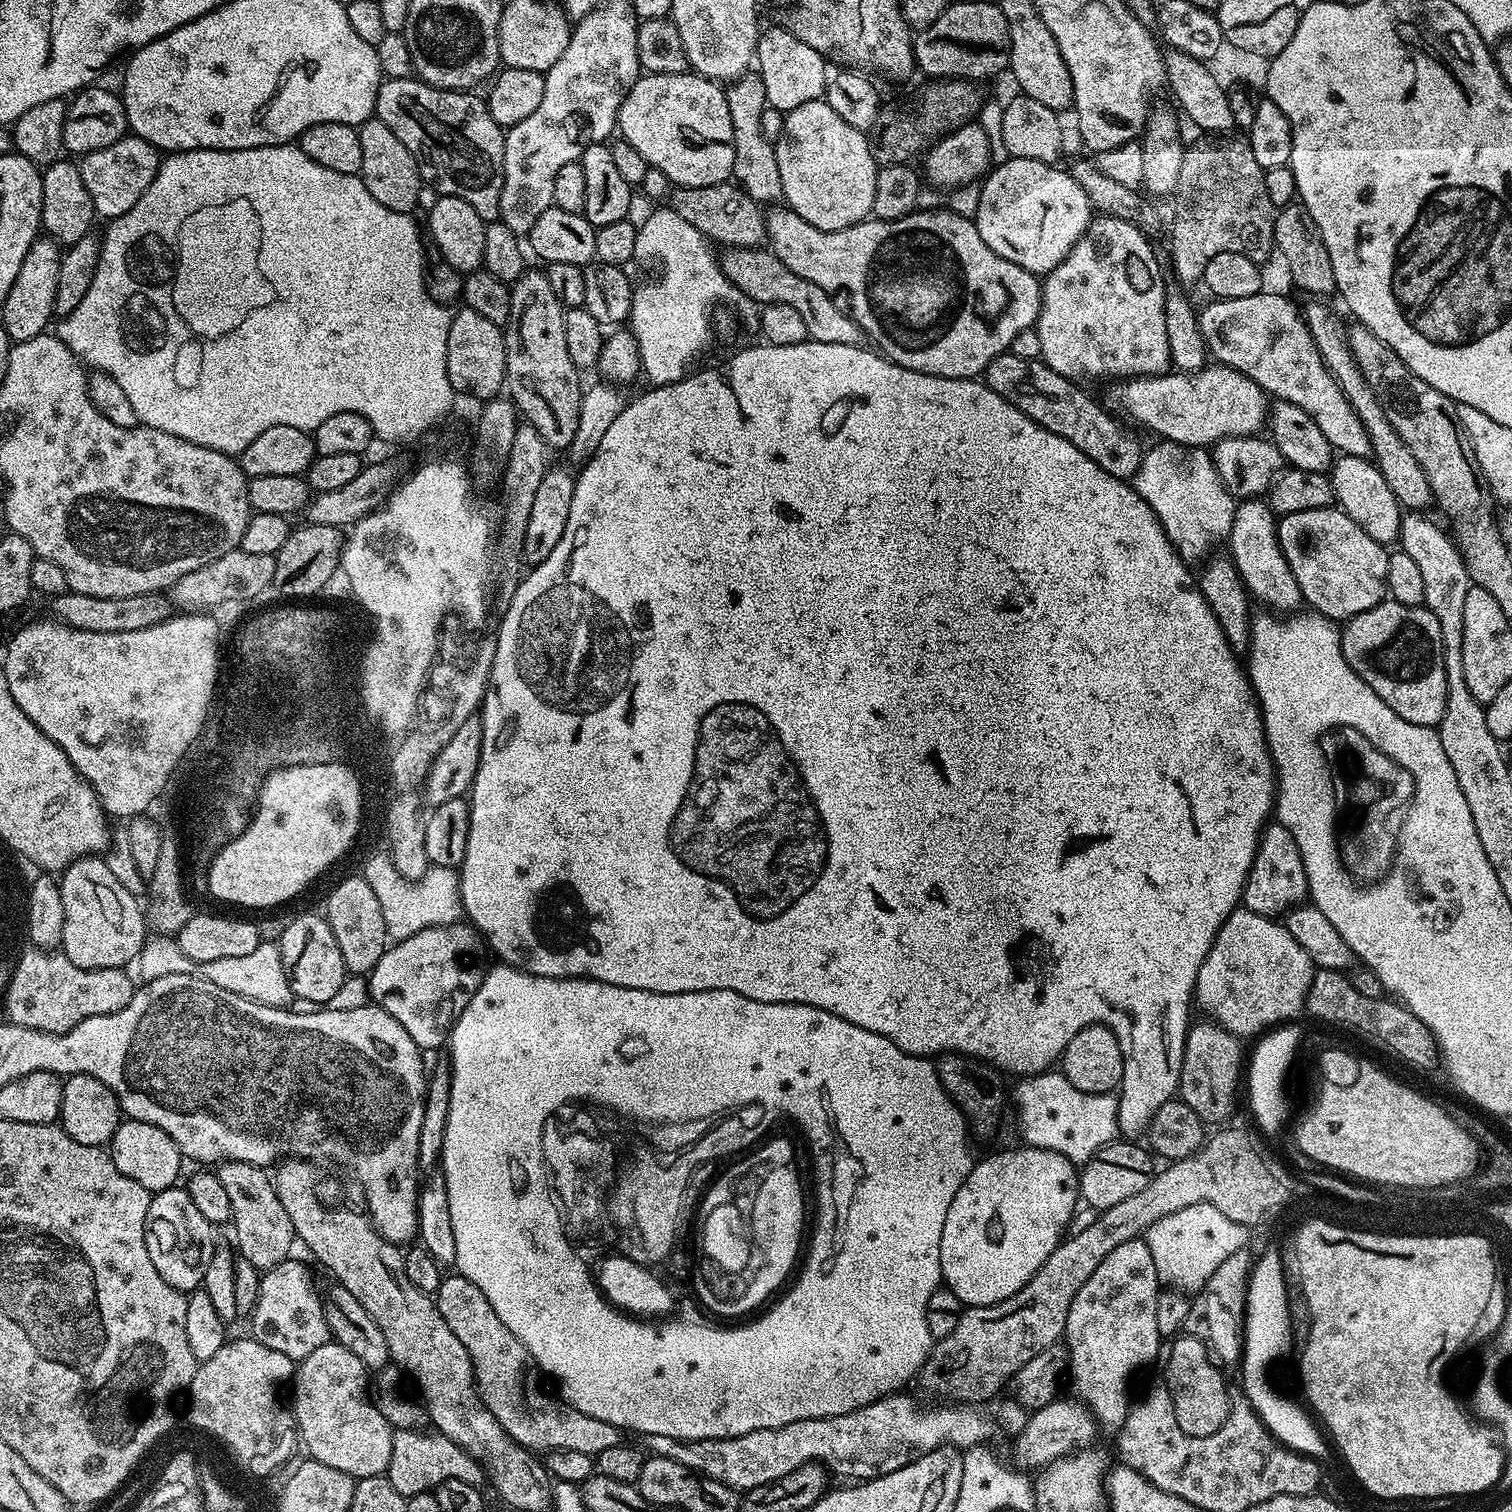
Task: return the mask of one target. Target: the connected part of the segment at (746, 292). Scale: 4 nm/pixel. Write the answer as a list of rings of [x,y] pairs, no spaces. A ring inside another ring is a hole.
[[[729,247],[719,253],[720,269],[726,274],[730,283],[740,291],[741,297],[749,296],[756,306],[765,304],[794,306],[794,311],[800,315],[802,323],[806,326],[809,340],[859,345],[865,339],[864,331],[848,317],[847,312],[828,295],[826,290],[822,290],[822,286],[806,282],[806,278],[794,274],[794,270],[787,268],[778,257],[772,255],[771,251],[762,251]]]

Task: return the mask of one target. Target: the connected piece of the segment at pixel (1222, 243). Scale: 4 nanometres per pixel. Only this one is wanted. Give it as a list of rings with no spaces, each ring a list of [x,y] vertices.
[[[1220,138],[1217,144],[1200,144],[1196,149],[1189,151],[1184,157],[1184,169],[1182,170],[1182,188],[1184,192],[1184,200],[1188,205],[1181,210],[1181,220],[1176,220],[1170,224],[1170,232],[1172,228],[1172,268],[1176,271],[1175,278],[1181,285],[1189,286],[1188,284],[1199,285],[1204,278],[1204,267],[1206,262],[1210,262],[1210,258],[1214,258],[1218,254],[1242,254],[1246,258],[1250,258],[1254,263],[1264,266],[1271,256],[1274,256],[1273,240],[1275,238],[1275,215],[1272,203],[1270,202],[1270,194],[1266,194],[1266,182],[1264,181],[1265,169],[1258,166],[1257,160],[1254,159],[1254,150],[1250,146],[1247,138],[1240,140],[1228,140],[1232,138]]]

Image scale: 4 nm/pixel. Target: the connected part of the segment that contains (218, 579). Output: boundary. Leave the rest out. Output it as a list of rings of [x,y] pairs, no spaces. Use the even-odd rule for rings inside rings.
[[[240,547],[232,552],[222,554],[222,558],[214,558],[214,562],[206,562],[206,566],[198,566],[198,570],[190,570],[190,574],[182,574],[178,582],[170,589],[170,599],[180,610],[212,610],[215,604],[228,604],[231,600],[252,600],[263,594],[267,588],[273,587],[275,556],[270,554],[248,554]]]

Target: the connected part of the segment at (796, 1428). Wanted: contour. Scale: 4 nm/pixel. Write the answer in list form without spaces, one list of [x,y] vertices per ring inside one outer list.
[[[893,1394],[881,1396],[873,1404],[862,1406],[850,1414],[831,1416],[830,1418],[814,1418],[802,1422],[790,1422],[781,1428],[766,1430],[750,1430],[750,1434],[742,1434],[734,1438],[721,1440],[679,1440],[666,1434],[650,1434],[643,1437],[643,1447],[653,1456],[670,1458],[670,1462],[678,1462],[691,1472],[709,1476],[712,1480],[722,1482],[737,1490],[757,1488],[763,1484],[782,1478],[782,1474],[790,1474],[790,1470],[798,1470],[803,1464],[823,1464],[829,1473],[837,1472],[840,1476],[853,1476],[856,1482],[873,1480],[876,1476],[885,1476],[934,1450],[951,1446],[957,1450],[965,1450],[981,1442],[987,1441],[992,1428],[979,1416],[977,1409],[965,1406],[960,1402],[944,1402],[941,1408],[920,1408],[920,1404],[912,1396]]]

